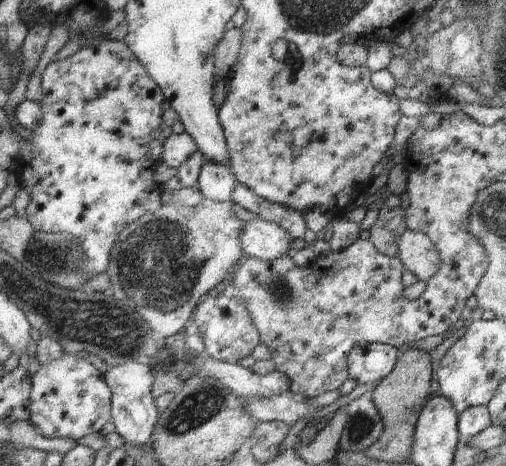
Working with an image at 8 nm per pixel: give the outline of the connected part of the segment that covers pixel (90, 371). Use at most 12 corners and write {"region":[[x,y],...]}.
{"region":[[66,353],[32,375],[31,421],[81,440],[112,419],[91,362]]}

